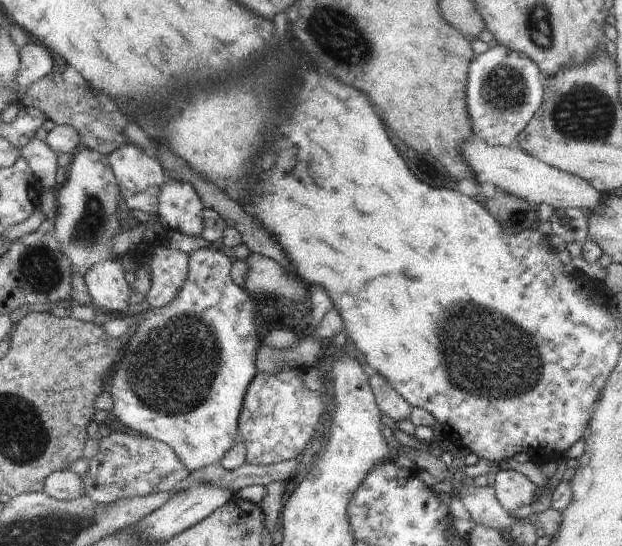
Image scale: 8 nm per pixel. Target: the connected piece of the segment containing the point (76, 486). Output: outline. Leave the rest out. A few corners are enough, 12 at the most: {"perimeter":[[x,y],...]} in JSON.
{"perimeter":[[56,471],[47,479],[47,495],[75,501],[87,493],[83,475]]}

